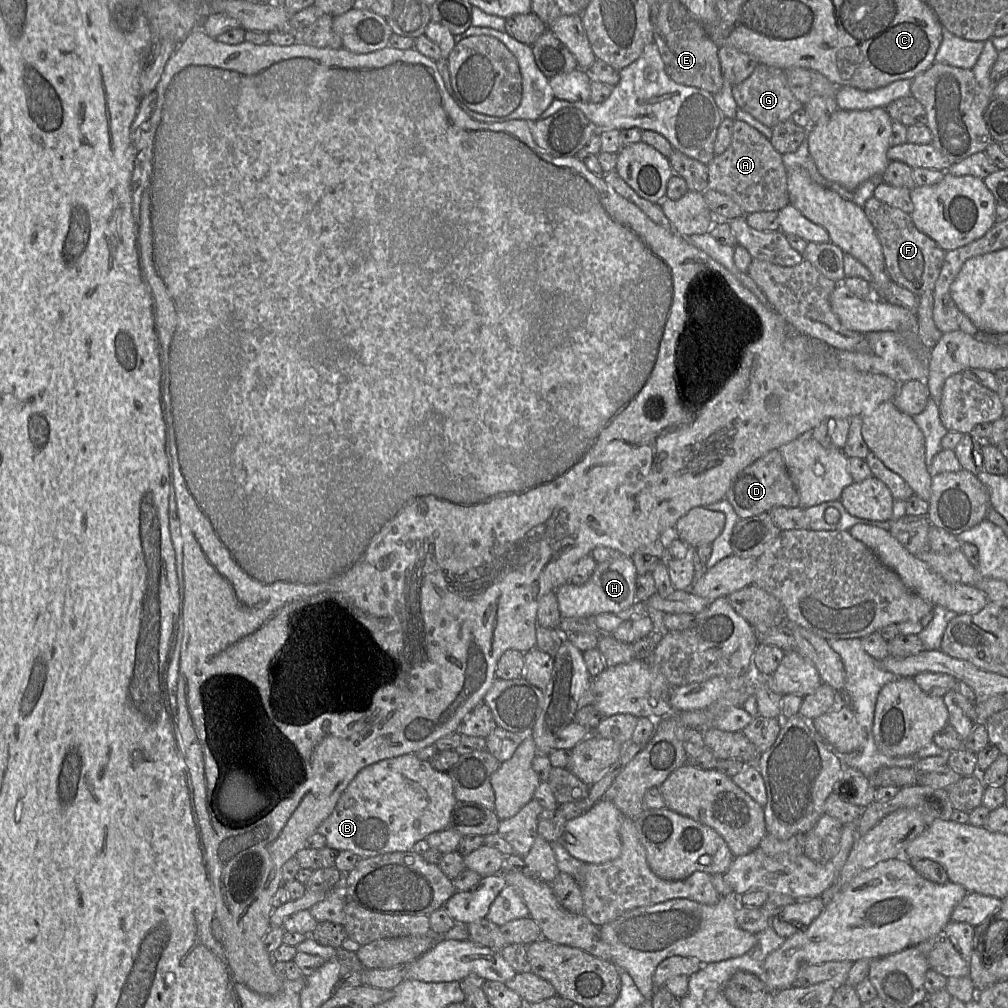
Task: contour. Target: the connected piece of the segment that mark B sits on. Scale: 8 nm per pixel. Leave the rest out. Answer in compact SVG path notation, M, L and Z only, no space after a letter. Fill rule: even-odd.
M413 753L404 754L360 770L317 833L326 838L327 847L351 851L359 858L409 851L417 841L449 827L456 803L447 772L435 770L429 761L420 760Z

